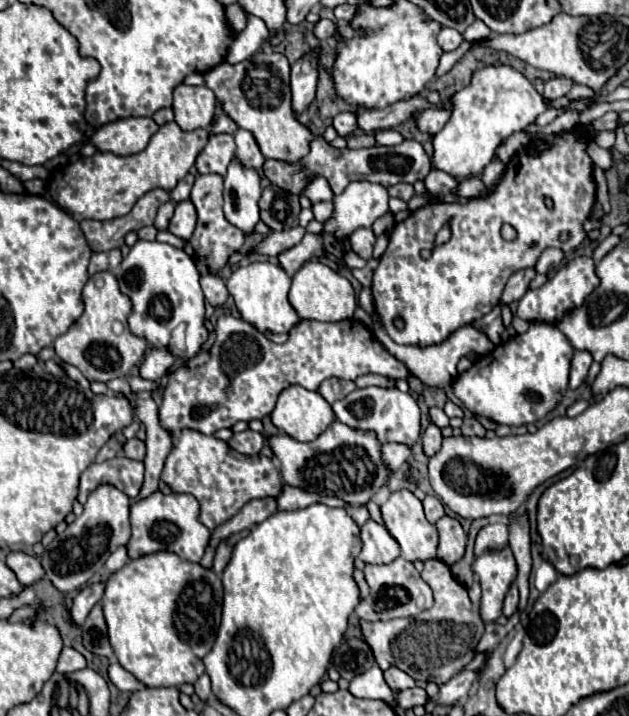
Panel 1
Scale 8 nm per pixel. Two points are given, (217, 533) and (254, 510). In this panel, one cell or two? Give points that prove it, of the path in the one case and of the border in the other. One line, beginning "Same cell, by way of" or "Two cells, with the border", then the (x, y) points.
Same cell, by way of (238, 525)

